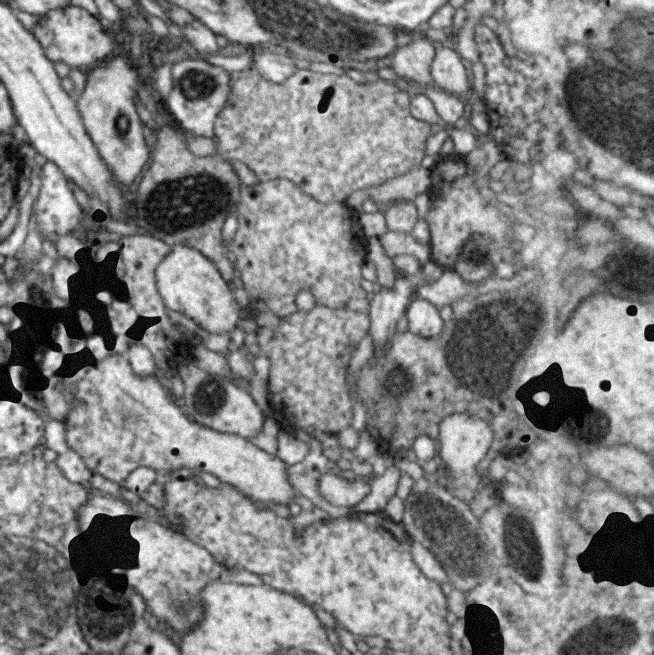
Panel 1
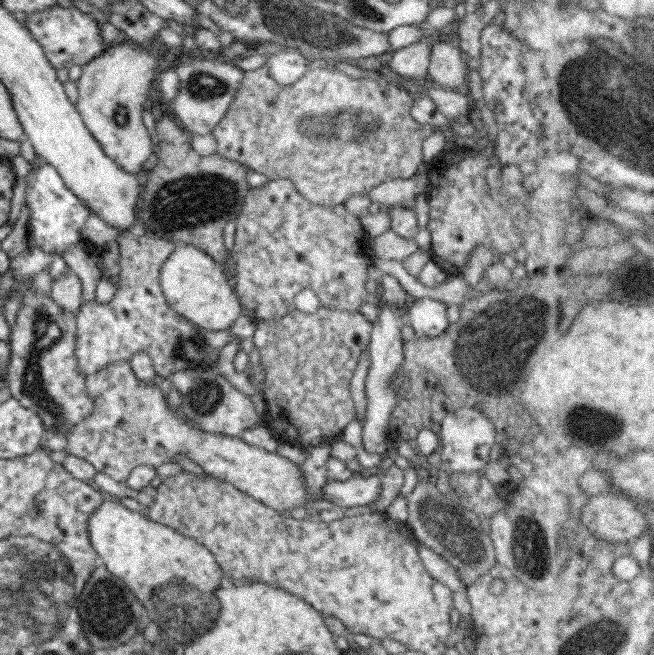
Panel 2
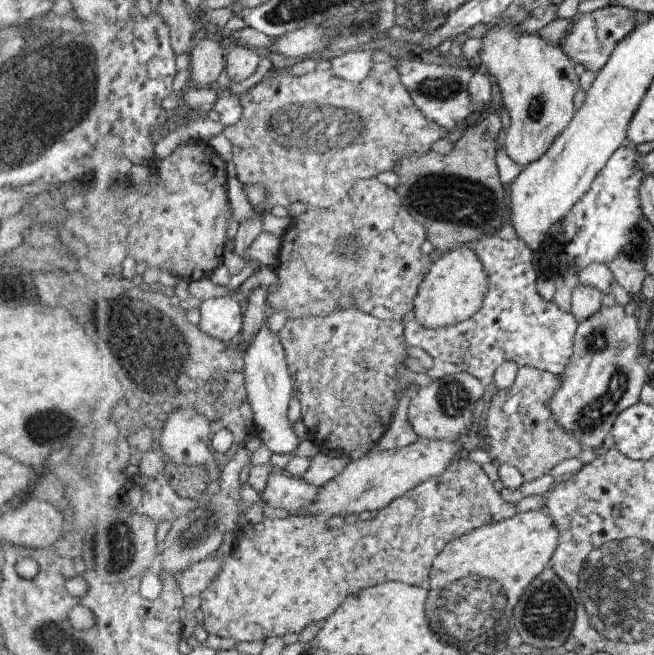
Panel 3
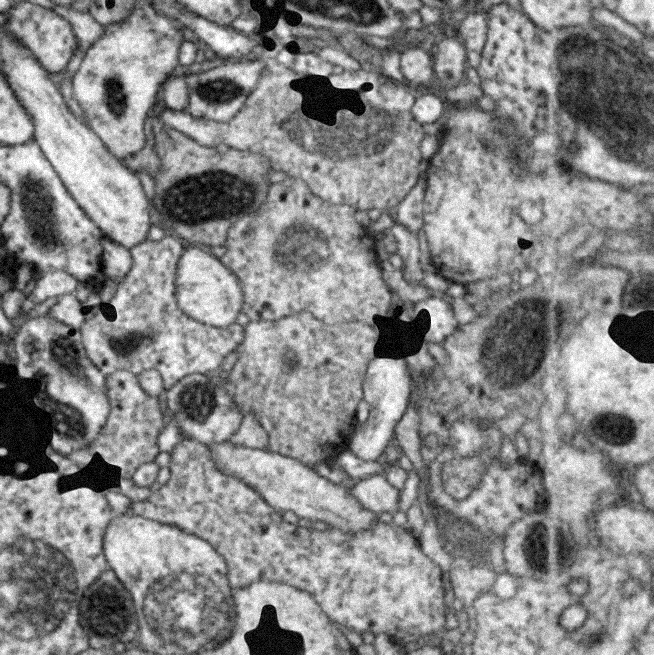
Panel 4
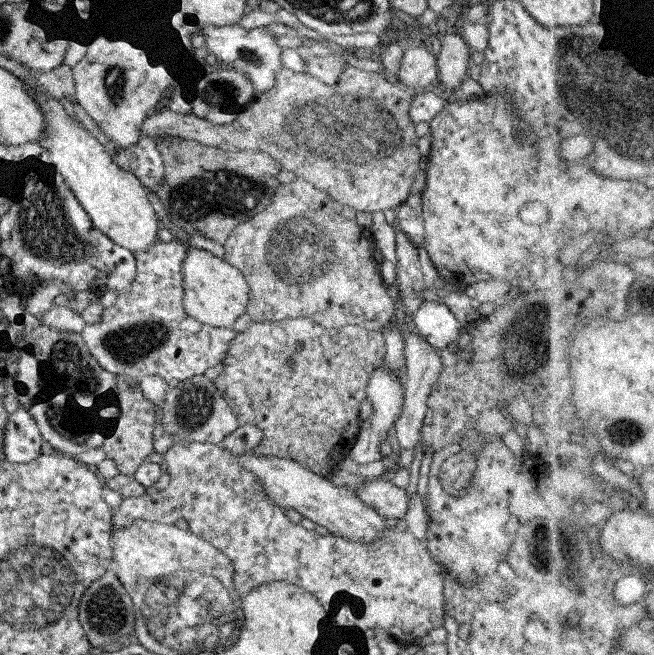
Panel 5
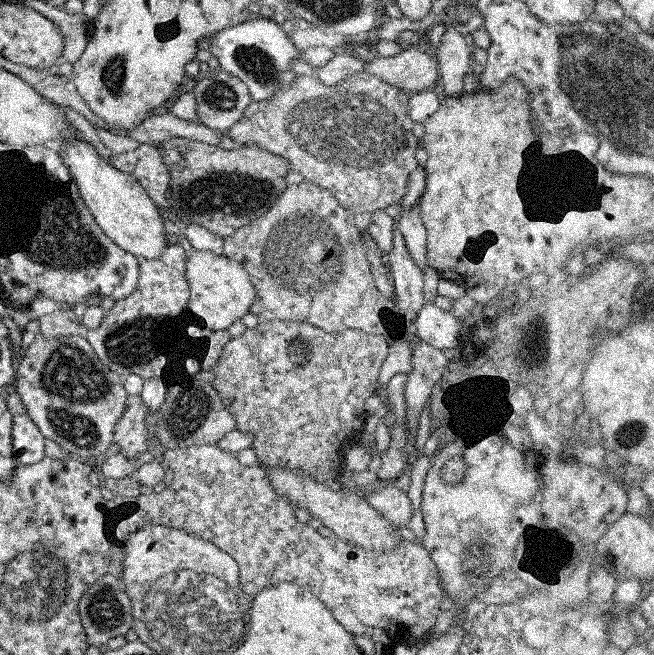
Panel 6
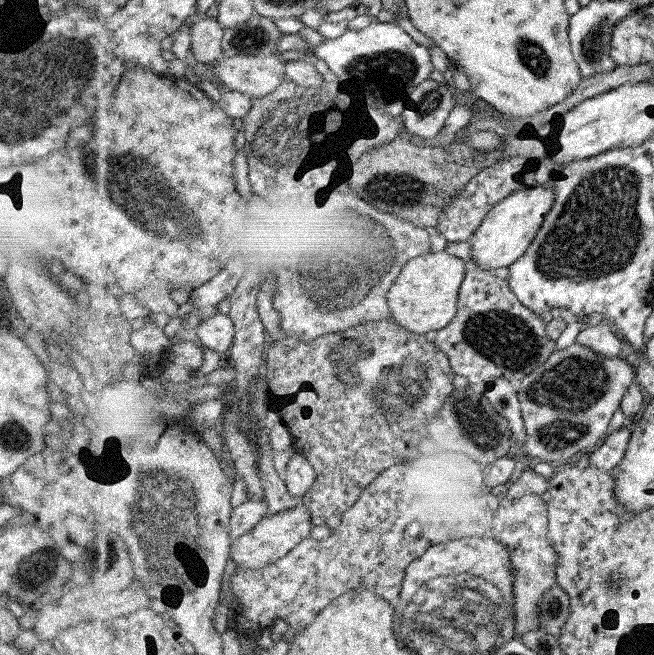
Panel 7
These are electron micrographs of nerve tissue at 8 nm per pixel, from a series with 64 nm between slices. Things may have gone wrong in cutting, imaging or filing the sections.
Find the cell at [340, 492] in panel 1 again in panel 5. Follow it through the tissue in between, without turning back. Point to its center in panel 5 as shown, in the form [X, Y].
[391, 503]

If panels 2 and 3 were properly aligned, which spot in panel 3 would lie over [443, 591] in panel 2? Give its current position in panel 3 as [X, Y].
[210, 591]

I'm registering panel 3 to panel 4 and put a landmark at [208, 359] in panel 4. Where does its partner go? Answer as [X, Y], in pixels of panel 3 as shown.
[445, 359]

